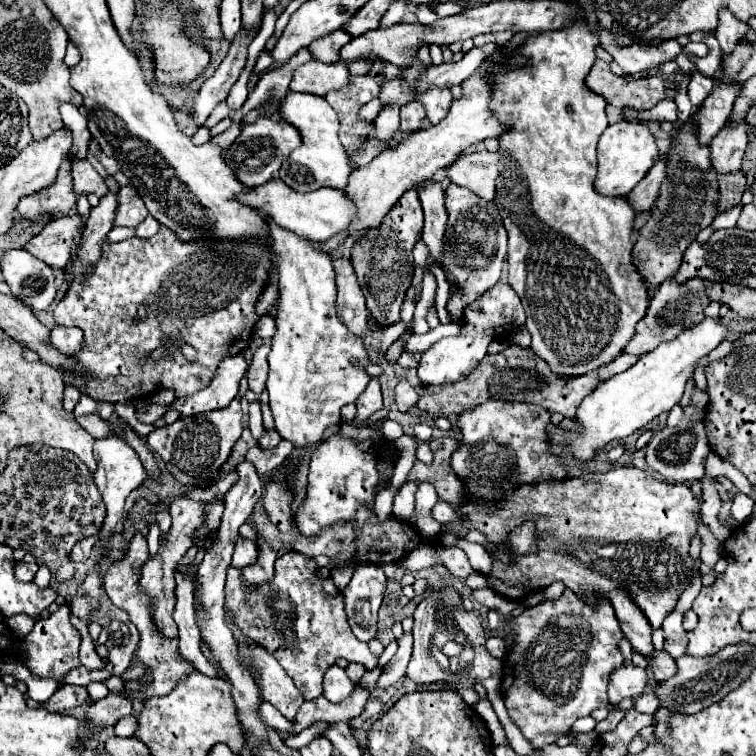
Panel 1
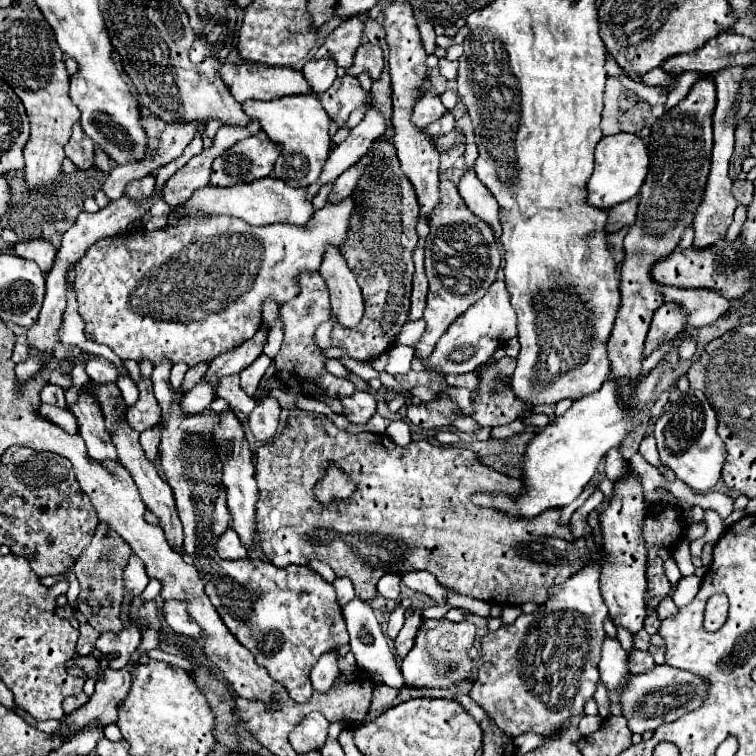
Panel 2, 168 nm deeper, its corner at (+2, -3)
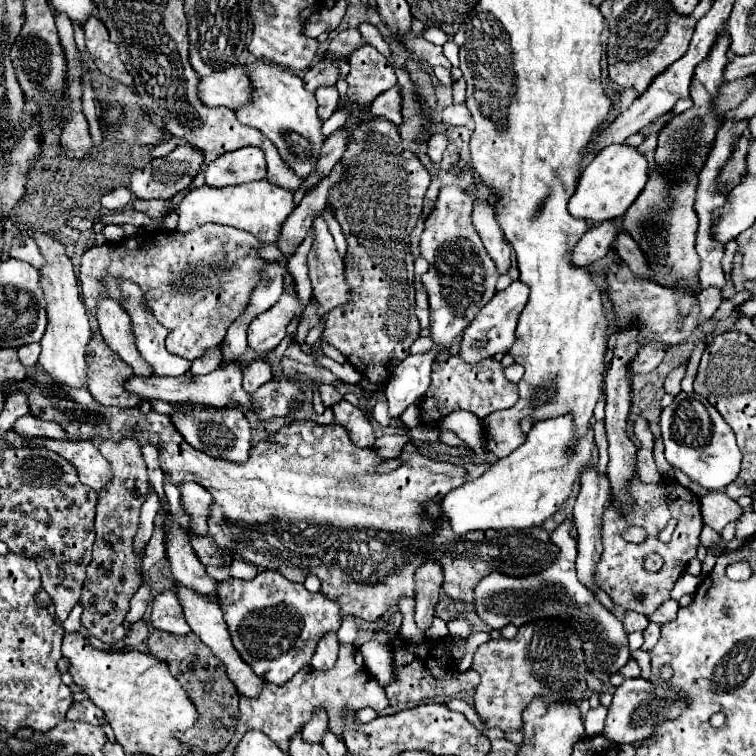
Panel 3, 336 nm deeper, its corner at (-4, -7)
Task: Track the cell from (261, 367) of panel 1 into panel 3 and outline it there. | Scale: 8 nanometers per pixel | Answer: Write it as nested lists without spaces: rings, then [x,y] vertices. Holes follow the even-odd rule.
[[[253,360],[249,364],[249,368],[243,372],[243,390],[247,394],[253,394],[259,386],[263,386],[265,382],[273,380],[273,374],[271,374],[271,366],[267,362],[261,362],[261,360]]]

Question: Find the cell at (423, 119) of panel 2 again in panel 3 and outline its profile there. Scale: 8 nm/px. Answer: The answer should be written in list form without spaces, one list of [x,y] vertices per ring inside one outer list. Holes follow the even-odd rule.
[[[451,104],[441,110],[439,120],[447,126],[465,126],[471,120],[471,114],[465,104]]]

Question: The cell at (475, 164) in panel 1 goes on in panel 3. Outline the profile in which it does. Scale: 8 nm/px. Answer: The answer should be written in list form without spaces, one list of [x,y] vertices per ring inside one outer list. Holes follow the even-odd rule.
[[[475,200],[473,204],[473,214],[471,214],[473,226],[479,232],[489,256],[495,260],[497,268],[501,274],[509,270],[509,242],[505,240],[505,234],[495,218],[493,208],[485,200]]]

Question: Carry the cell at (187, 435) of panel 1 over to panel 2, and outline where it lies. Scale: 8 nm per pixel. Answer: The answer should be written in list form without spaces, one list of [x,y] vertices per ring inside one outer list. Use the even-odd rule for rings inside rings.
[[[163,360],[153,368],[151,380],[155,398],[161,406],[161,466],[175,494],[177,514],[185,532],[183,548],[193,558],[205,584],[205,594],[211,598],[229,632],[255,656],[255,662],[263,666],[273,680],[289,690],[289,696],[295,702],[307,702],[313,692],[309,672],[319,656],[349,642],[335,588],[305,566],[277,568],[269,560],[247,558],[227,562],[217,556],[213,548],[215,528],[229,528],[231,522],[225,486],[221,482],[223,466],[209,434],[219,422],[219,414],[183,414],[179,406],[181,396],[177,396],[181,388],[173,388],[169,382],[171,366],[169,360]]]

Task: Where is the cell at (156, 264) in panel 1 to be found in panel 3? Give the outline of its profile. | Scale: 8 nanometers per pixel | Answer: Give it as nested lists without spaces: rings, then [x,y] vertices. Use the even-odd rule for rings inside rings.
[[[205,224],[189,234],[155,230],[153,234],[147,234],[147,238],[137,236],[133,244],[129,244],[129,238],[119,244],[105,242],[101,246],[93,246],[91,250],[87,250],[81,258],[79,282],[81,282],[83,302],[93,314],[97,312],[97,304],[103,298],[113,298],[119,304],[123,304],[125,296],[121,292],[119,280],[131,280],[143,290],[143,304],[153,312],[155,320],[169,330],[167,350],[171,354],[177,354],[193,362],[201,358],[209,348],[219,346],[223,342],[223,336],[227,334],[227,328],[241,314],[245,314],[251,292],[265,278],[263,268],[267,260],[259,256],[261,246],[263,244],[251,232],[231,228],[231,226],[221,226],[221,224]]]

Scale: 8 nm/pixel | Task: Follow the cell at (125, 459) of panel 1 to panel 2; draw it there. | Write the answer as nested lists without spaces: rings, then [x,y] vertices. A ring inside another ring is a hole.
[[[79,394],[75,404],[69,406],[69,410],[73,412],[73,416],[77,416],[77,424],[79,424],[79,434],[83,436],[89,456],[93,460],[107,460],[107,458],[117,458],[115,446],[111,442],[111,436],[105,428],[105,418],[101,416],[101,408],[97,408],[97,404],[93,404],[93,400],[89,400],[89,396]]]

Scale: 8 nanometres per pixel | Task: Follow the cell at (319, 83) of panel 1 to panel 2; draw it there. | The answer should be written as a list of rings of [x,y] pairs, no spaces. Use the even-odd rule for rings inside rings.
[[[223,62],[221,68],[217,70],[225,86],[229,88],[231,96],[243,104],[245,100],[273,100],[281,96],[291,96],[291,94],[301,94],[301,92],[311,92],[305,76],[293,68],[279,68],[279,66],[261,66],[255,62],[239,62],[239,64],[229,64]]]

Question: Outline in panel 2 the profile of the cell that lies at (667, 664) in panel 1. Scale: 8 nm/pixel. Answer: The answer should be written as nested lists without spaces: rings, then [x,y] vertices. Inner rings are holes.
[[[633,650],[633,652],[627,654],[627,660],[629,660],[629,672],[631,672],[631,674],[641,674],[641,672],[647,672],[647,670],[655,668],[653,658],[651,658],[649,652]]]

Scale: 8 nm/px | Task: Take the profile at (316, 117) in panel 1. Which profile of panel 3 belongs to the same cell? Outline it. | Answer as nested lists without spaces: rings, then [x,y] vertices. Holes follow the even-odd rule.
[[[253,62],[247,66],[253,78],[255,96],[253,96],[253,102],[249,102],[245,108],[235,112],[237,120],[245,126],[253,126],[261,130],[277,146],[285,164],[299,178],[309,176],[315,170],[321,148],[325,144],[325,138],[321,134],[323,120],[317,114],[315,94],[307,92],[301,78],[295,76],[291,70],[283,70],[279,66],[269,66],[261,62]]]

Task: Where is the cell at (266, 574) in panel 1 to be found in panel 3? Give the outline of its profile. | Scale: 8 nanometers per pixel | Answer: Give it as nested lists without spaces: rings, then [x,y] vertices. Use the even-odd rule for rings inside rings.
[[[185,406],[183,410],[177,410],[171,416],[175,428],[181,432],[181,436],[199,452],[205,452],[211,458],[221,458],[229,462],[243,464],[249,458],[251,450],[251,428],[245,418],[245,414],[239,408],[233,410],[205,410],[205,408],[191,408]]]

